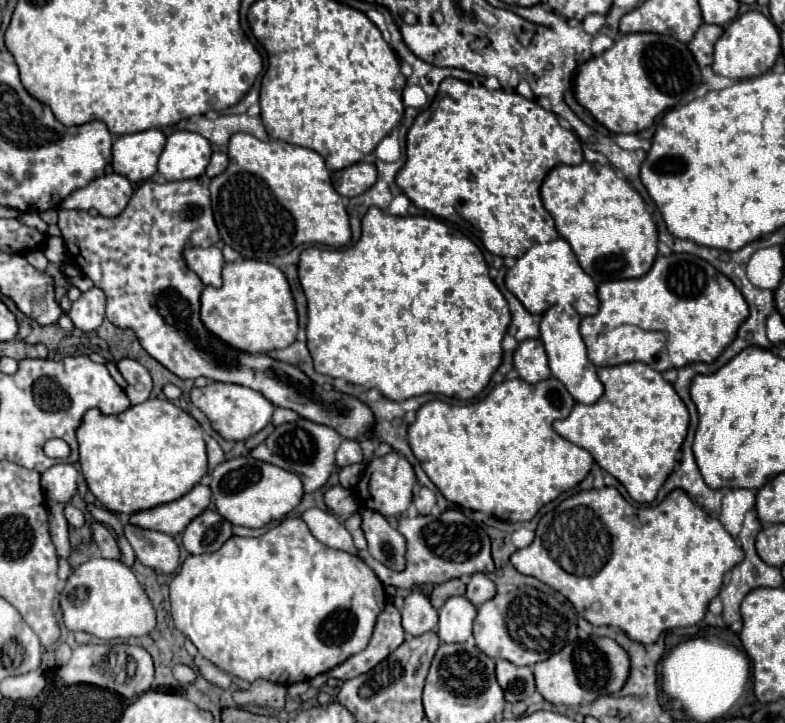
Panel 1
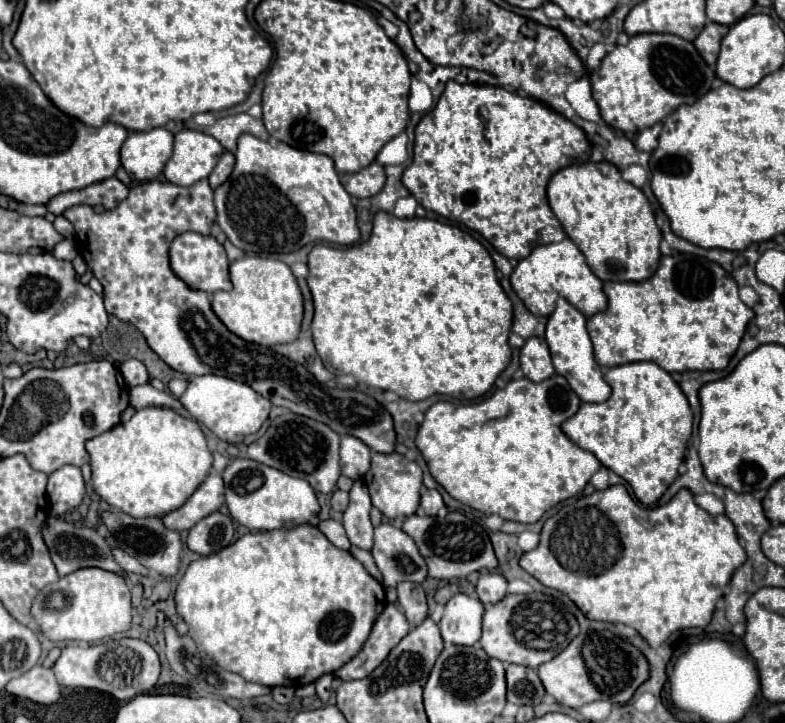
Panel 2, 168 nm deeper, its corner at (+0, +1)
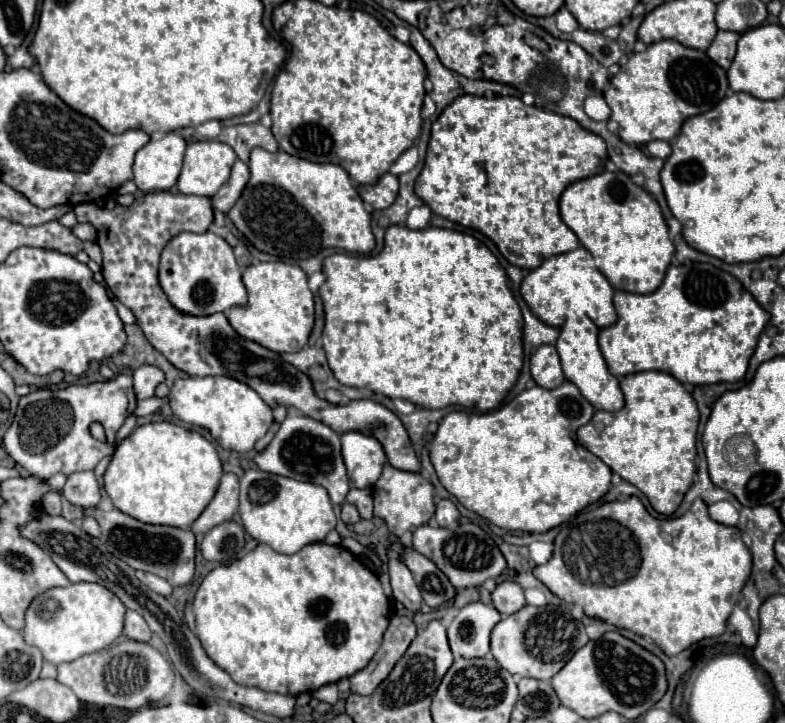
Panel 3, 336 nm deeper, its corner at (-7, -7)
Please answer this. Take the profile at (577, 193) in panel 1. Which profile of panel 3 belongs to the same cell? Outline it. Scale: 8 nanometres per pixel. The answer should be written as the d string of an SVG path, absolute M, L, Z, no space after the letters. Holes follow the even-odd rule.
M602 172L584 180L572 182L560 198L560 216L566 226L578 236L580 244L600 262L598 270L616 290L634 294L650 294L662 284L666 268L674 256L674 244L668 240L668 226L662 218L658 202L640 186L636 186L624 172Z

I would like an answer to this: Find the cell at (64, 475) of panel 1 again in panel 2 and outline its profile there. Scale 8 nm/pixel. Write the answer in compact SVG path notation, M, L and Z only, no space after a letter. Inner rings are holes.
M63 466L48 475L46 495L49 501L50 513L63 516L81 504L85 496L85 480L77 466Z

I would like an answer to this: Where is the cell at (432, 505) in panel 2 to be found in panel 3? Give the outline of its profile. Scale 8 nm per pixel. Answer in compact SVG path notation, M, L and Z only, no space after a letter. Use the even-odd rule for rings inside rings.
M438 500L436 502L436 522L438 522L438 526L442 526L442 528L446 528L446 526L450 526L452 522L456 522L458 520L458 510L456 510L456 506L454 506L454 502L450 502L450 500Z

